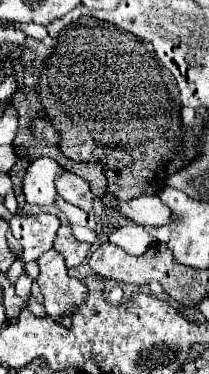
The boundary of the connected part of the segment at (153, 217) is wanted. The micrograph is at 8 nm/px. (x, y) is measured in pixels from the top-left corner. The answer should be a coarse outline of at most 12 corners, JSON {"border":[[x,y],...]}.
{"border":[[105,194],[111,210],[137,224],[161,226],[171,210],[155,194],[127,202]]}

